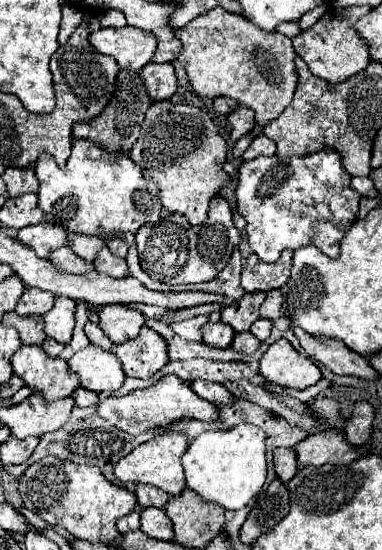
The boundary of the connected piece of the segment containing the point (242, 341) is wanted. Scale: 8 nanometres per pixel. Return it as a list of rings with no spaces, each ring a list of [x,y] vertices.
[[[238,333],[238,335],[234,335],[234,341],[232,341],[230,347],[232,347],[234,351],[252,355],[252,353],[260,347],[260,341],[258,341],[252,333]]]

